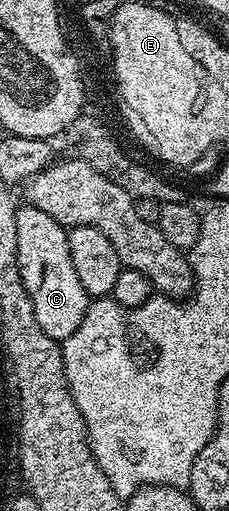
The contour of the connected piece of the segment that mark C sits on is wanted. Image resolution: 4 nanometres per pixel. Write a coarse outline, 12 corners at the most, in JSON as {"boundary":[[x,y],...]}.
{"boundary":[[16,207],[17,262],[37,323],[60,342],[89,297],[68,229]]}

